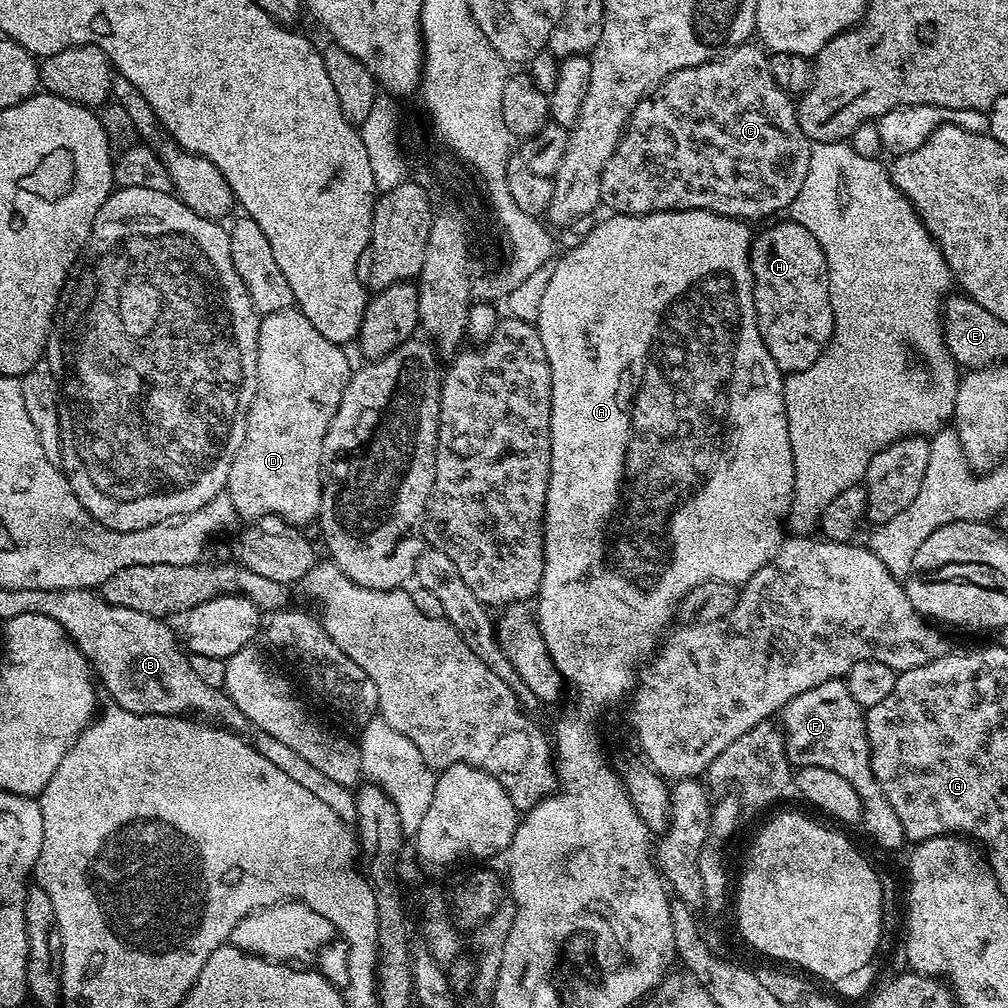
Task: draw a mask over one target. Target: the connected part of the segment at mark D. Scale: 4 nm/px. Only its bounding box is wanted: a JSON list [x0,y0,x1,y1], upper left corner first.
[226,306,350,526]

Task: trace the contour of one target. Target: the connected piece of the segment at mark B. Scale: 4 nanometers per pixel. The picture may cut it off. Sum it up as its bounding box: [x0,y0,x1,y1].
[8,588,253,735]

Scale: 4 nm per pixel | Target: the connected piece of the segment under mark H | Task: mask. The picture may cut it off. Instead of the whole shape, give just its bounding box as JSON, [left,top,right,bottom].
[752,219,834,373]

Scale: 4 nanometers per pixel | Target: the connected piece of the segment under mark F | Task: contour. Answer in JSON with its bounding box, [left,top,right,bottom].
[778,679,906,852]

